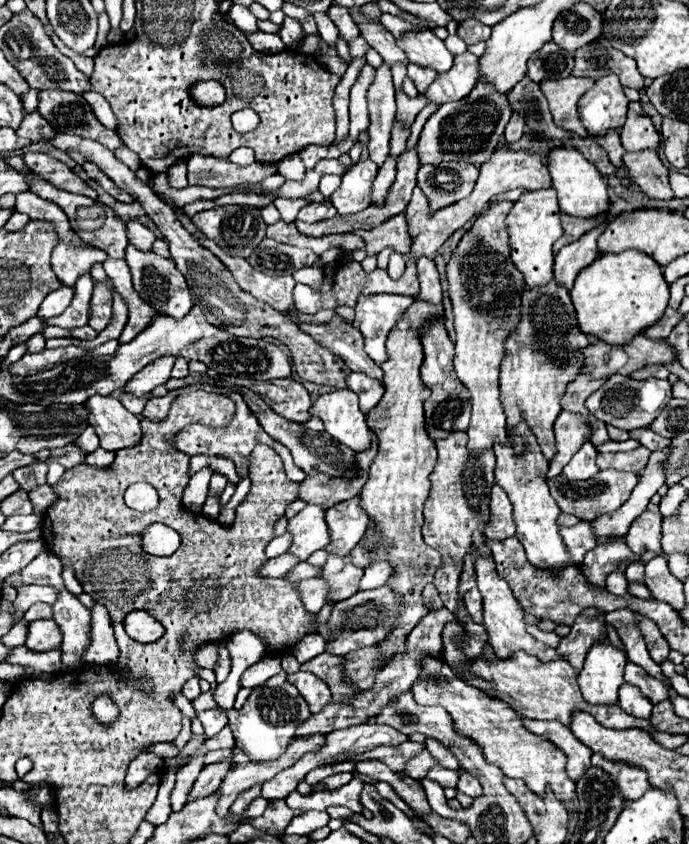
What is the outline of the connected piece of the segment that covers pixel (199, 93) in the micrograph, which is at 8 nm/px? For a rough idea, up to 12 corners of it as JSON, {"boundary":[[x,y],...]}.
{"boundary":[[217,80],[189,88],[193,102],[205,108],[225,102],[225,88]]}

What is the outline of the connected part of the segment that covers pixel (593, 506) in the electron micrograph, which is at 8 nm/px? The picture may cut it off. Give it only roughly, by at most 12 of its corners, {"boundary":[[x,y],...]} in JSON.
{"boundary":[[601,470],[585,482],[547,480],[561,512],[595,520],[615,512],[639,478]]}

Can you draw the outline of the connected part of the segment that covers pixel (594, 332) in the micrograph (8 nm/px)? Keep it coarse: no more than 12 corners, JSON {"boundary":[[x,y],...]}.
{"boundary":[[639,250],[599,256],[569,296],[585,334],[621,346],[669,286]]}

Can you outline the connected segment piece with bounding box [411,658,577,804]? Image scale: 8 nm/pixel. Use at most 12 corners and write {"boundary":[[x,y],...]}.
{"boundary":[[425,658],[411,692],[443,706],[505,776],[563,804],[567,756],[517,712]]}

